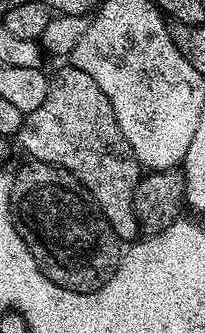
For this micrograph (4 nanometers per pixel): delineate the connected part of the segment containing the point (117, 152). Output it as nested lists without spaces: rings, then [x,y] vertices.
[[[73,67],[60,70],[55,77],[49,78],[49,83],[44,103],[23,116],[16,141],[22,144],[27,158],[55,165],[72,174],[86,188],[104,219],[108,219],[119,241],[133,243],[139,240],[134,196],[138,178],[143,176],[144,170],[132,147],[128,147],[120,123],[116,123],[108,95],[100,91],[100,83],[95,83],[92,75]]]

